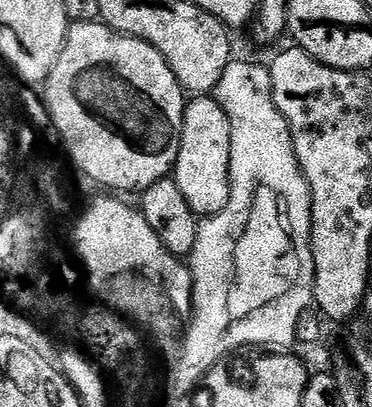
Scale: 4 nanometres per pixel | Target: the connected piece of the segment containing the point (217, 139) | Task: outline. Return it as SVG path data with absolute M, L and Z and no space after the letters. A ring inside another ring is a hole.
M193 95L184 105L174 179L182 198L190 202L190 210L198 218L217 216L226 210L226 202L230 202L230 118L211 95Z

